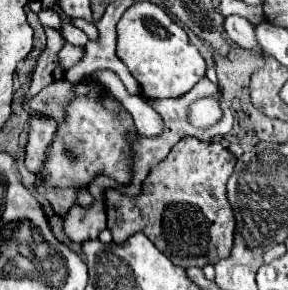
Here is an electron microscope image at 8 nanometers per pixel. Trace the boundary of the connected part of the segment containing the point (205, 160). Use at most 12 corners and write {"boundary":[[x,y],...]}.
{"boundary":[[183,137],[139,195],[103,203],[113,241],[143,233],[183,269],[231,251],[221,143]]}

